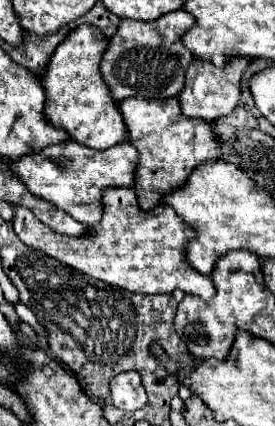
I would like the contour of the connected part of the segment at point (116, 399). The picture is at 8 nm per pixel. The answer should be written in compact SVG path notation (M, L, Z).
M124 372L112 378L112 402L122 410L136 410L146 404L146 392L138 372Z

